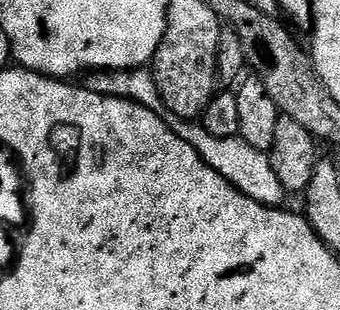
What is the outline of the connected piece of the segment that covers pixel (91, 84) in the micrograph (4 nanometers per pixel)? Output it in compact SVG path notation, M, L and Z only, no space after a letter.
M151 70L94 71L83 76L82 86L90 93L109 95L115 99L129 99L150 109L156 115L163 115L164 120L170 125L170 129L174 129L174 133L178 133L178 137L182 137L182 141L190 144L202 157L202 161L206 161L206 165L210 165L219 175L226 177L226 181L230 181L239 191L246 193L246 197L264 204L265 207L280 207L283 204L286 192L274 173L272 163L268 159L268 152L254 149L254 145L246 145L246 141L239 137L231 139L214 137L209 130L204 128L202 122L186 121L174 114L173 111L166 110Z

